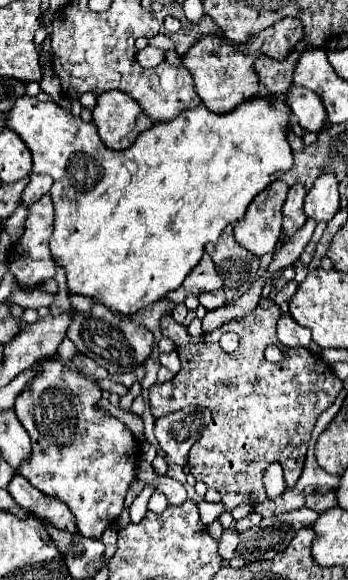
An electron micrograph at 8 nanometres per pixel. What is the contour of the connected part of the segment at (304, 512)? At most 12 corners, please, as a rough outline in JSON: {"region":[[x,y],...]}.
{"region":[[298,508],[266,518],[242,534],[226,528],[220,556],[248,562],[274,558],[318,512]]}

